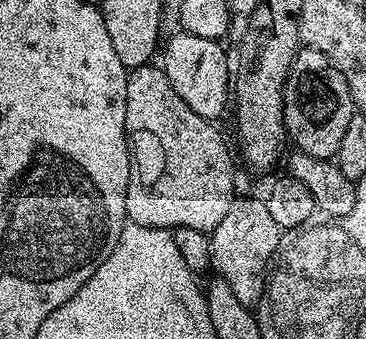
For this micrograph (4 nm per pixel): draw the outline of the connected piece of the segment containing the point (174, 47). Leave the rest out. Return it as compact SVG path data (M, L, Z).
M176 33L166 40L167 52L161 66L169 77L177 97L193 109L203 119L218 120L218 115L229 107L229 63L223 52L223 43L218 39L197 37L186 33Z

